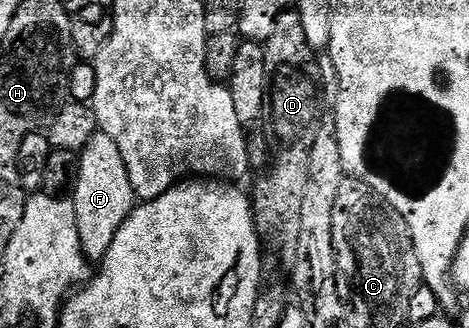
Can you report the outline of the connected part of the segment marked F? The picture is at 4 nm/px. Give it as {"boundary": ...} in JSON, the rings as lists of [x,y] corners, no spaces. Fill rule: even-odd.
{"boundary":[[[98,130],[92,141],[88,141],[86,148],[79,154],[78,179],[72,188],[72,202],[82,251],[91,264],[101,264],[116,233],[120,233],[120,225],[128,221],[136,206],[136,196],[132,181],[128,181],[124,157],[120,157],[116,141],[112,141],[112,137],[108,137],[103,131]]]}

